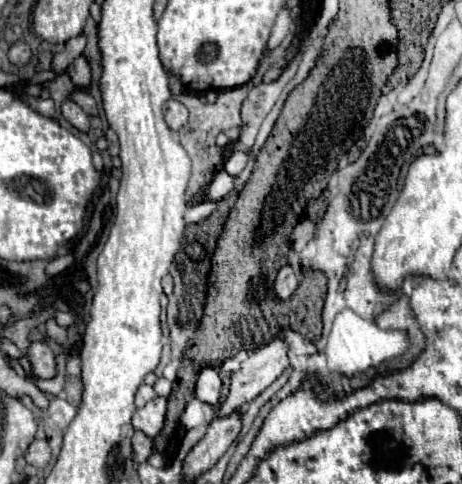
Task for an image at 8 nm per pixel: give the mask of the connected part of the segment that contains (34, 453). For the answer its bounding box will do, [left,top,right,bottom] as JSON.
[24,440,50,468]

